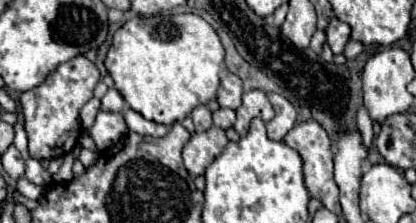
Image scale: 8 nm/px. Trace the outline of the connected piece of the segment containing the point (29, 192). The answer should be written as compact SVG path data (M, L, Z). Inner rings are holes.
M19 178L19 180L17 180L17 190L19 190L25 198L29 198L29 200L37 200L37 198L41 198L41 194L45 192L45 186L37 186L37 184L27 182L25 178Z

